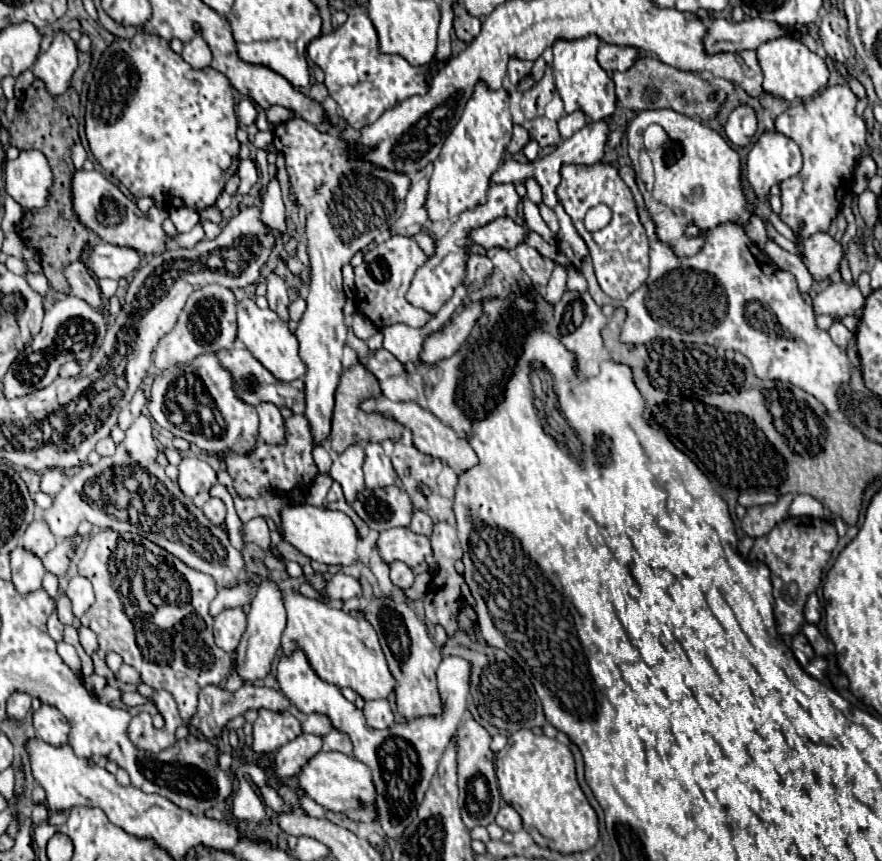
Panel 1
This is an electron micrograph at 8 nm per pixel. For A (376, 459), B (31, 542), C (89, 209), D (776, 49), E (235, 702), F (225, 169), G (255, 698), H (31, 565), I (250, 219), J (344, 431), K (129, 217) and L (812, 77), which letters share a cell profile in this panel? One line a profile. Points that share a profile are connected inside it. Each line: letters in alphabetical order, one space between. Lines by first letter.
A
B
C K
D L
E G
F
H
I
J

